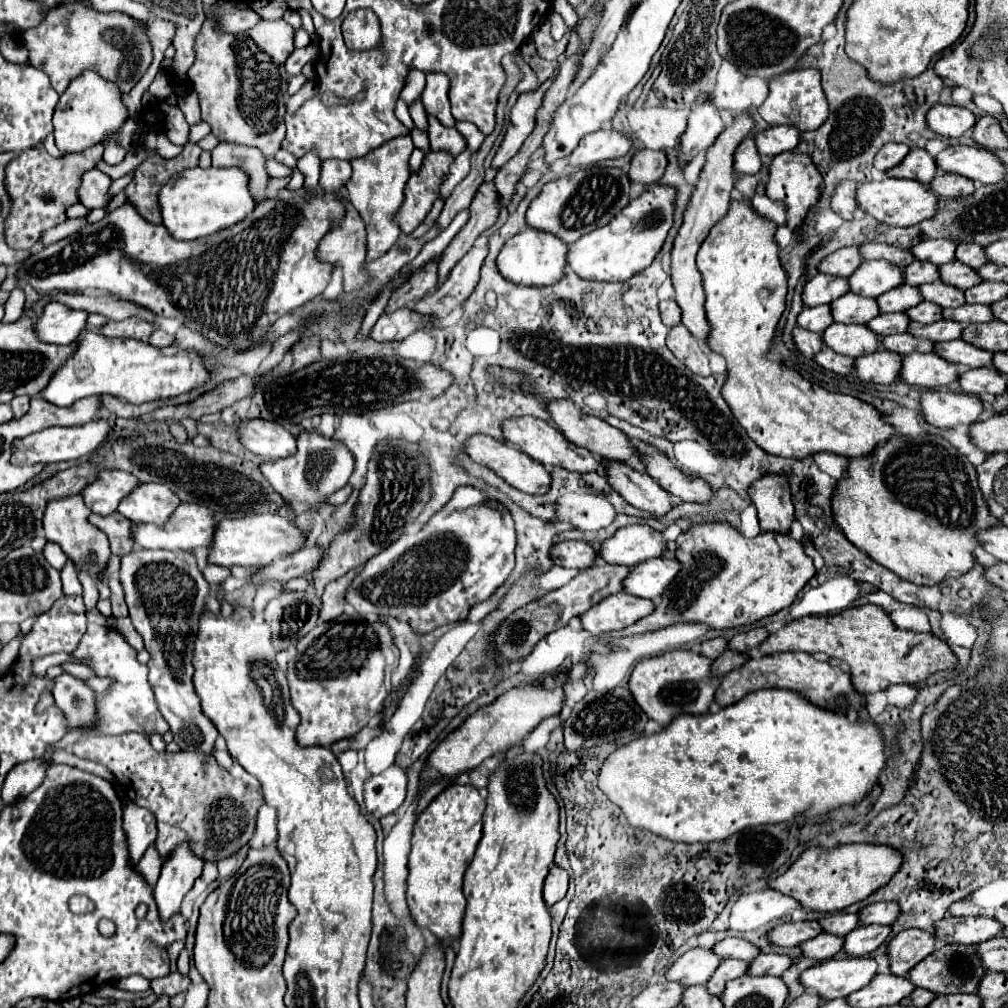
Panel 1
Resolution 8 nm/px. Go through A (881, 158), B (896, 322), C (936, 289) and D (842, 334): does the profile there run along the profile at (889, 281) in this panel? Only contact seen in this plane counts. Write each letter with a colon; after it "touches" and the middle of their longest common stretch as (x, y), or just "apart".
A: apart
B: apart
C: apart
D: apart

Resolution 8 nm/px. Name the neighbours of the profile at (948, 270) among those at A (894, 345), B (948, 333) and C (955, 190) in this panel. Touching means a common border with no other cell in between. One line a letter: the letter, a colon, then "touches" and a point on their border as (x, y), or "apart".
A: apart
B: apart
C: apart

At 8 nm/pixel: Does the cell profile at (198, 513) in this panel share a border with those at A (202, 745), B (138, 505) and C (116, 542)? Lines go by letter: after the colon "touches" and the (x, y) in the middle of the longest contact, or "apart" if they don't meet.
A: touches (163, 548)
B: touches (156, 523)
C: touches (132, 536)

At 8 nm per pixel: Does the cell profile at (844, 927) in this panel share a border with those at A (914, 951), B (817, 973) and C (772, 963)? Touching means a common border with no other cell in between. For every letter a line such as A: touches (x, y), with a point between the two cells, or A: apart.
A: apart
B: apart
C: apart

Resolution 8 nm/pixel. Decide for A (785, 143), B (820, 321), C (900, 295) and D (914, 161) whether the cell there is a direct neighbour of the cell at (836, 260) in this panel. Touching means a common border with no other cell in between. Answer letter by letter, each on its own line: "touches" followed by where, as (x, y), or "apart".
A: apart
B: apart
C: apart
D: apart

